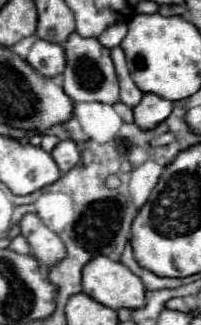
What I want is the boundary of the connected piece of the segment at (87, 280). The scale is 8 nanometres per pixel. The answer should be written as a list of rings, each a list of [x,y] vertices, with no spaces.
[[[93,257],[83,267],[83,293],[111,309],[139,309],[145,305],[145,285],[123,263]]]

